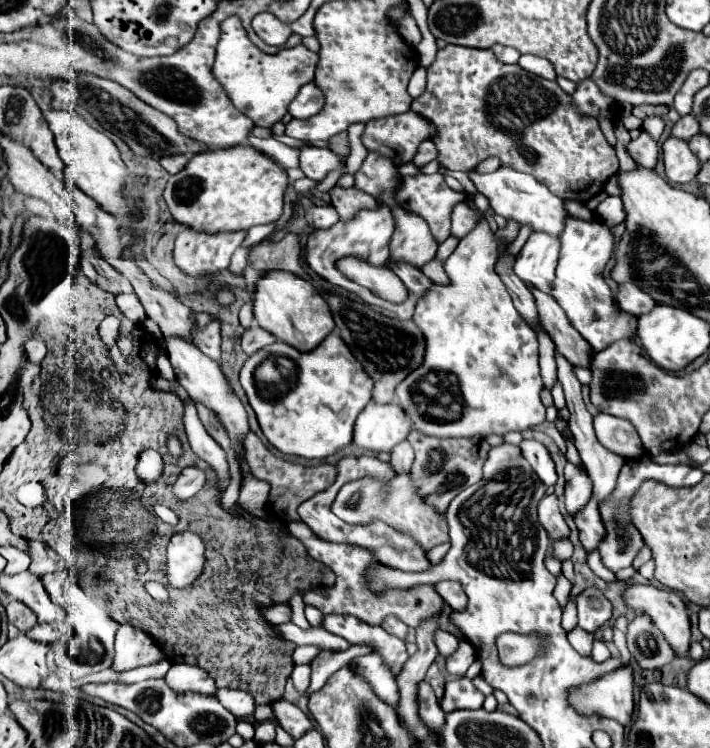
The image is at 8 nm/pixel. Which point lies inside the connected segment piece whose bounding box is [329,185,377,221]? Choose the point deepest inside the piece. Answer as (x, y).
(346, 201)

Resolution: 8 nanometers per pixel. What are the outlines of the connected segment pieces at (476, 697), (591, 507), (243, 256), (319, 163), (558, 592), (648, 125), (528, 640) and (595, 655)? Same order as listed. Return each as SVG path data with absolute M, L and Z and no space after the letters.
M467 677L449 679L445 683L445 695L439 701L441 709L445 713L457 711L457 709L481 709L485 695L471 683Z
M591 495L591 499L585 503L585 507L575 515L574 522L579 532L579 540L586 551L597 549L605 535L605 527L601 525L595 495Z
M245 247L245 249L237 249L231 257L231 265L229 265L229 271L235 273L235 275L242 275L245 267L247 267L247 253L249 253L251 247Z
M303 147L301 149L299 169L305 173L305 177L309 177L313 181L321 181L321 179L325 179L325 175L331 169L337 169L337 167L345 167L345 163L333 151L319 149L319 147Z
M561 575L557 579L557 587L555 587L555 597L559 599L559 605L565 609L567 605L567 599L569 599L569 593L571 593L571 583Z
M649 117L649 119L643 121L641 129L645 129L645 133L649 133L655 141L659 141L659 137L661 137L661 133L665 129L665 123L663 123L661 117Z
M503 633L495 639L495 643L503 665L521 665L539 649L539 641L533 637L521 637L517 633Z
M603 641L593 643L593 651L591 651L591 659L595 659L595 663L601 663L605 659L609 659L609 649Z

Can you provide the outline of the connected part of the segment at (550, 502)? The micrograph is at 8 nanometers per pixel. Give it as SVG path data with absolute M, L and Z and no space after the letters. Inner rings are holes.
M547 495L539 503L539 523L547 529L553 541L569 537L569 527L560 513L558 499L555 495Z

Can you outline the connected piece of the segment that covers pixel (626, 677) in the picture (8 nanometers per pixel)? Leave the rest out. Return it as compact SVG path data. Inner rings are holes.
M621 667L597 683L571 689L569 703L583 715L601 715L629 727L635 711L631 667Z

